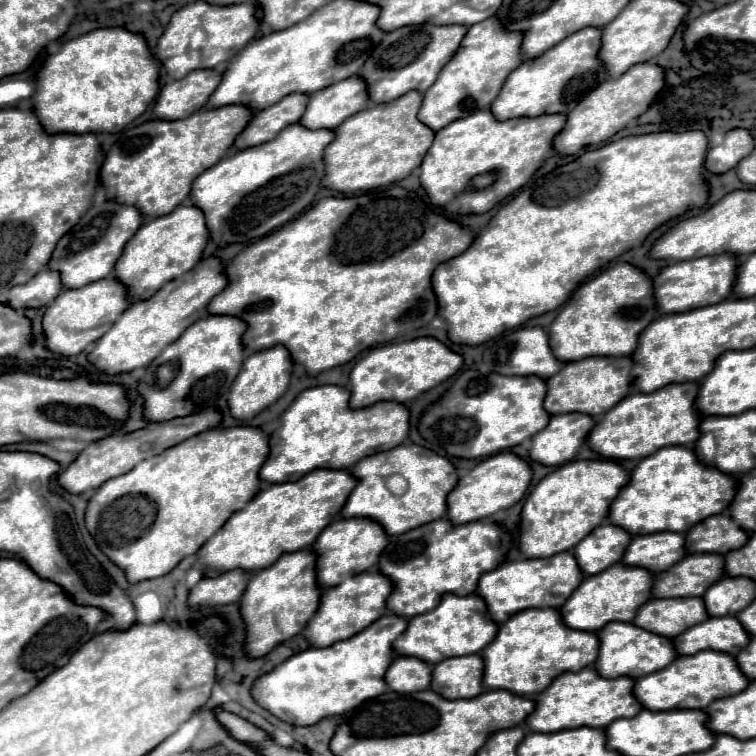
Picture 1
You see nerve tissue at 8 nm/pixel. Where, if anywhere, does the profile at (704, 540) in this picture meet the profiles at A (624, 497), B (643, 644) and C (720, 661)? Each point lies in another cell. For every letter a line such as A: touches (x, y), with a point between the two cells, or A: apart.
A: touches (704, 519)
B: apart
C: apart

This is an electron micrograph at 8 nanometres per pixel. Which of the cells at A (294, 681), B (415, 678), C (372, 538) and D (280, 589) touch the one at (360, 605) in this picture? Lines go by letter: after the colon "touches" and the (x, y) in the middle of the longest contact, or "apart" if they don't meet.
A: touches (350, 636)
B: apart
C: touches (349, 577)
D: touches (316, 612)

